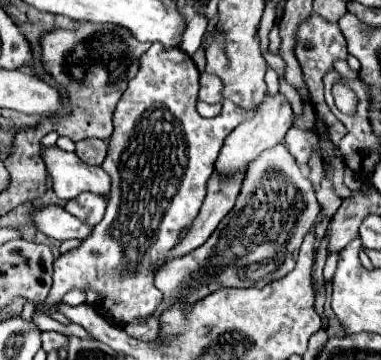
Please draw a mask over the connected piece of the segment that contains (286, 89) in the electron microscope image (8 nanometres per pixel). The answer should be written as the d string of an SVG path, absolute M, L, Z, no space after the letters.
M284 76L279 77L280 82L280 94L284 95L291 104L293 113L295 116L301 116L303 101L298 92L289 84L287 84Z

